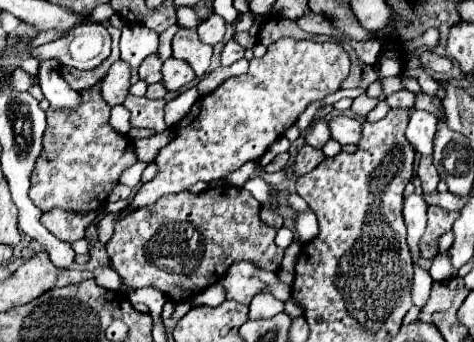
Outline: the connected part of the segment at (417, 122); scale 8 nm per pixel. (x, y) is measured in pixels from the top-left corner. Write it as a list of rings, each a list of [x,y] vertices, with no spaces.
[[[412,110],[406,138],[414,146],[416,152],[432,154],[434,132],[436,132],[436,116],[432,116],[426,110]]]

